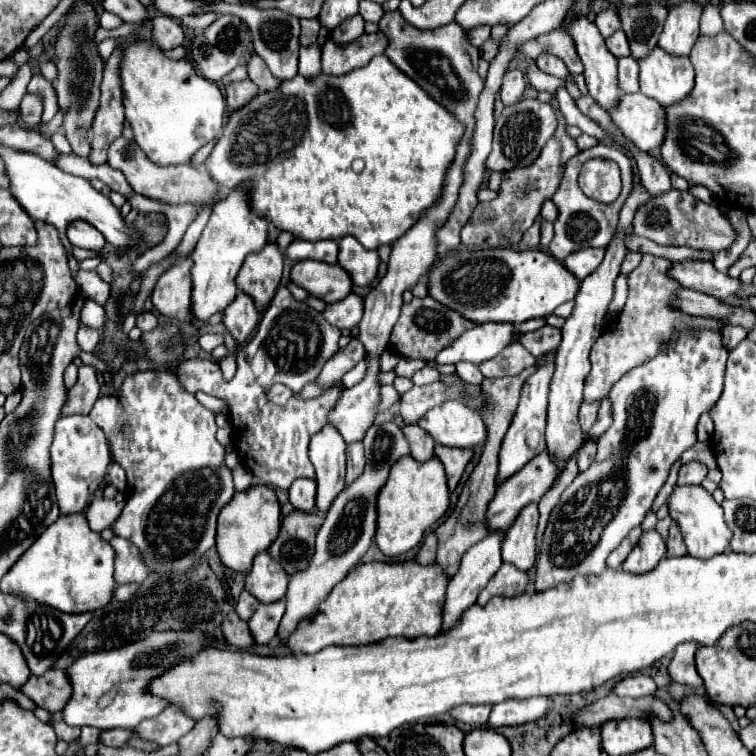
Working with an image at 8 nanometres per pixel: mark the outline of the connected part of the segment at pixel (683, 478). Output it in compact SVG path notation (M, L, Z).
M692 461L680 467L678 473L678 485L700 485L708 475L708 467L704 463Z

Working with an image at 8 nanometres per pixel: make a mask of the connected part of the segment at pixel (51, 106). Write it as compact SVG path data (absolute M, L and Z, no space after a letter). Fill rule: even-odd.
M32 77L32 81L28 83L26 93L30 95L38 95L42 99L44 105L44 113L42 113L42 123L48 123L56 111L58 111L58 103L56 103L56 89L50 81L46 81L44 77Z

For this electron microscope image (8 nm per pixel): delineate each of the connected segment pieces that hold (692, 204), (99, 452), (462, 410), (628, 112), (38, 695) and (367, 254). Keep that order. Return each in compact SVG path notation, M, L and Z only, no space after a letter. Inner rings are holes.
M676 189L668 191L662 197L650 199L644 207L640 207L634 215L632 227L636 235L642 235L658 245L674 245L674 247L686 245L692 249L708 249L712 253L728 249L736 239L734 227L716 207L702 203L688 191L676 191Z
M66 415L56 423L54 443L52 443L52 481L56 485L56 497L60 503L60 513L80 513L86 507L88 495L100 485L106 467L110 463L110 453L106 447L106 437L90 417Z
M456 401L432 407L432 411L428 411L418 425L428 431L436 443L448 447L474 447L486 437L480 413Z
M642 93L624 95L620 105L610 111L610 117L640 151L652 153L664 143L666 109Z
M50 669L40 677L32 675L20 691L26 693L38 707L56 713L64 709L64 703L68 703L72 685L68 683L68 675L64 675L62 669Z
M344 237L340 241L338 265L350 273L352 283L358 287L368 287L376 279L376 271L380 265L378 253L364 249L356 239Z

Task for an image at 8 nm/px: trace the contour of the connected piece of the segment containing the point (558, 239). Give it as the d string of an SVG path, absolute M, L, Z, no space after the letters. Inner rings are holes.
M598 143L596 147L592 149L586 149L586 151L580 151L578 155L574 155L566 167L564 167L564 177L560 181L560 187L556 189L552 201L554 205L558 207L558 219L554 221L554 239L550 243L550 253L554 259L558 261L564 261L570 253L574 251L580 251L580 249L588 249L588 247L608 247L608 243L612 241L614 233L616 233L616 227L618 227L618 215L620 215L620 209L622 209L622 203L626 201L626 197L630 195L632 191L632 161L628 157L628 153L620 151L616 145L610 145L610 143ZM594 157L602 157L602 159L612 159L614 163L618 163L620 171L622 171L622 193L618 195L616 201L612 203L598 203L594 199L588 199L580 187L578 187L578 171L582 167L582 163L586 163L588 159L594 159Z

